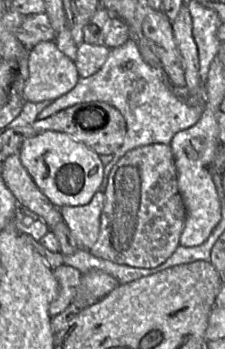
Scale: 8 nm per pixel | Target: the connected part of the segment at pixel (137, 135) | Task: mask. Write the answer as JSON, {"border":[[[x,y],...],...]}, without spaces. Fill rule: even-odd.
{"border":[[[130,37],[123,45],[110,49],[106,62],[95,74],[80,78],[72,90],[54,100],[38,114],[37,119],[46,119],[78,103],[94,101],[106,102],[121,112],[126,121],[127,132],[123,144],[104,167],[103,180],[99,188],[104,194],[112,168],[127,152],[154,143],[169,145],[175,134],[195,125],[202,115],[201,106],[188,105],[187,101],[177,96],[174,91],[171,94],[168,89],[162,88],[157,83],[158,81],[150,74],[137,43]],[[127,44],[134,45],[140,59],[131,60],[126,64],[126,60],[120,59],[127,55],[122,52],[123,46]]]}

